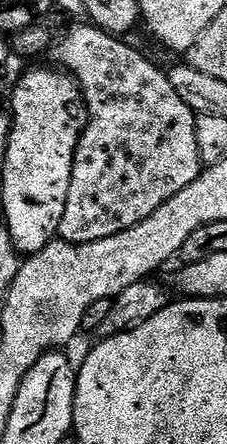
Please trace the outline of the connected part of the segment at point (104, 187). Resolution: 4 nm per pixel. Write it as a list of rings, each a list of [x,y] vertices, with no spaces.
[[[85,25],[85,27],[69,26],[50,52],[51,58],[56,58],[55,66],[67,71],[75,79],[76,84],[80,86],[80,93],[84,97],[86,108],[86,122],[83,124],[80,144],[74,157],[70,197],[66,201],[66,213],[62,217],[62,225],[60,226],[59,238],[66,243],[102,241],[106,237],[114,237],[114,233],[122,233],[126,229],[138,225],[138,221],[146,221],[146,217],[150,217],[150,213],[162,209],[162,205],[166,205],[166,201],[170,201],[170,197],[174,197],[174,193],[182,193],[182,189],[186,189],[186,185],[190,185],[190,181],[197,179],[202,170],[198,133],[196,132],[197,114],[182,101],[181,97],[178,97],[174,86],[168,80],[169,72],[165,68],[155,67],[142,52],[135,51],[130,44],[124,42],[128,41],[115,35],[107,35],[99,27],[91,25]]]

